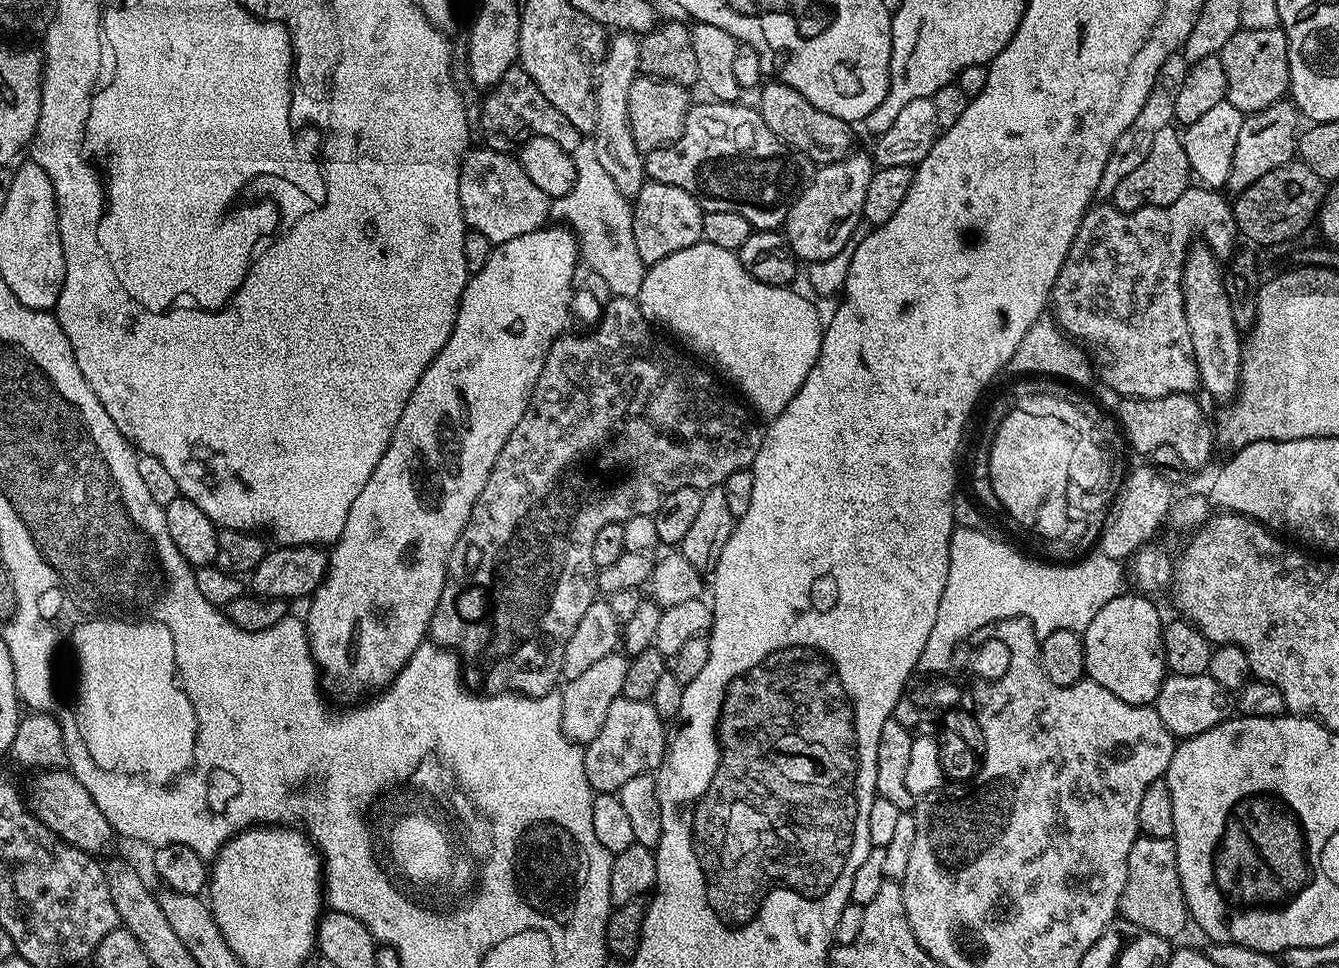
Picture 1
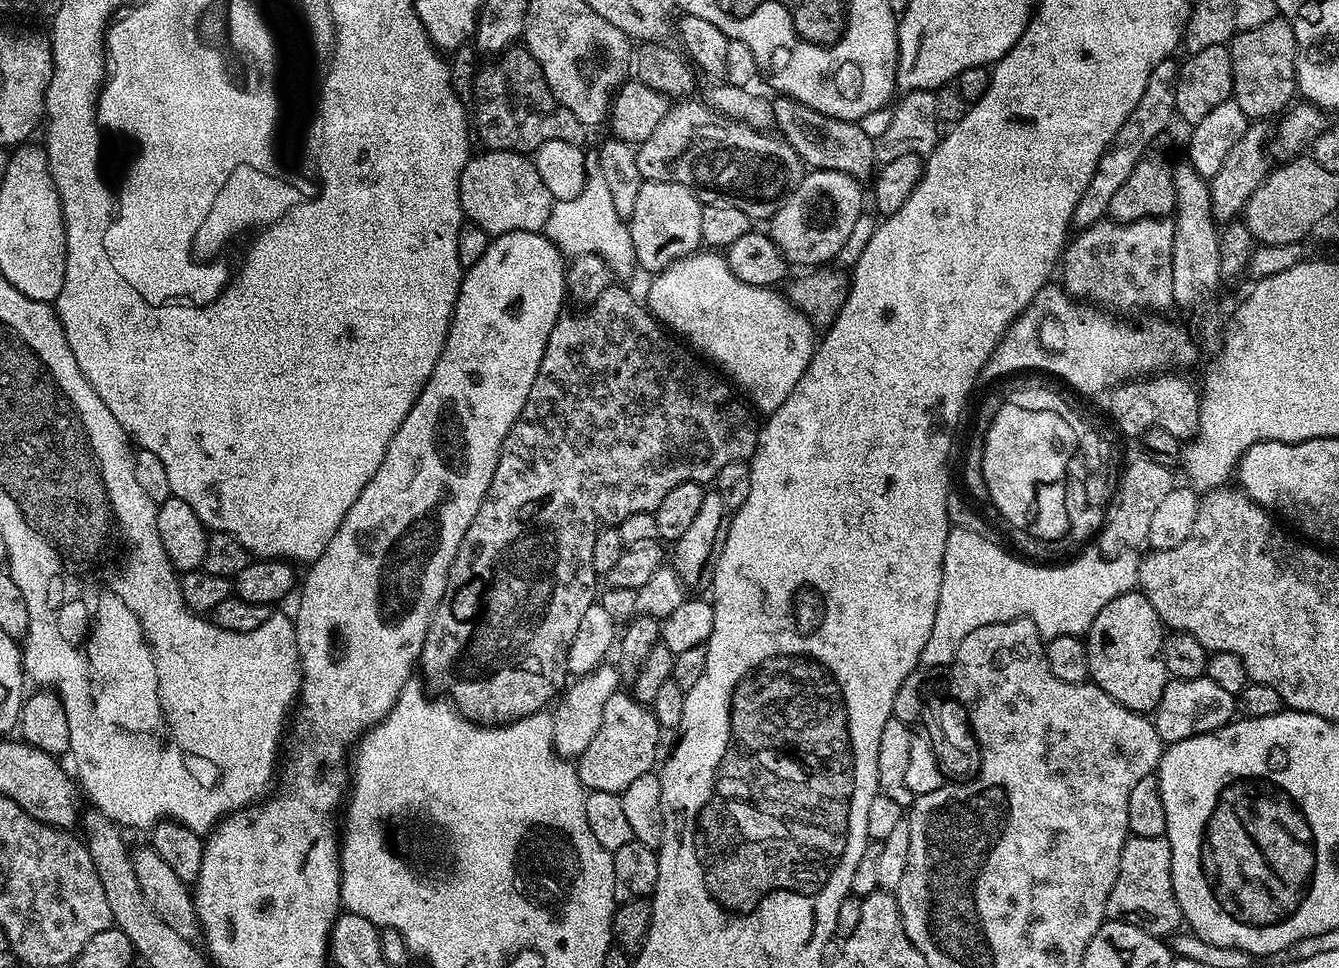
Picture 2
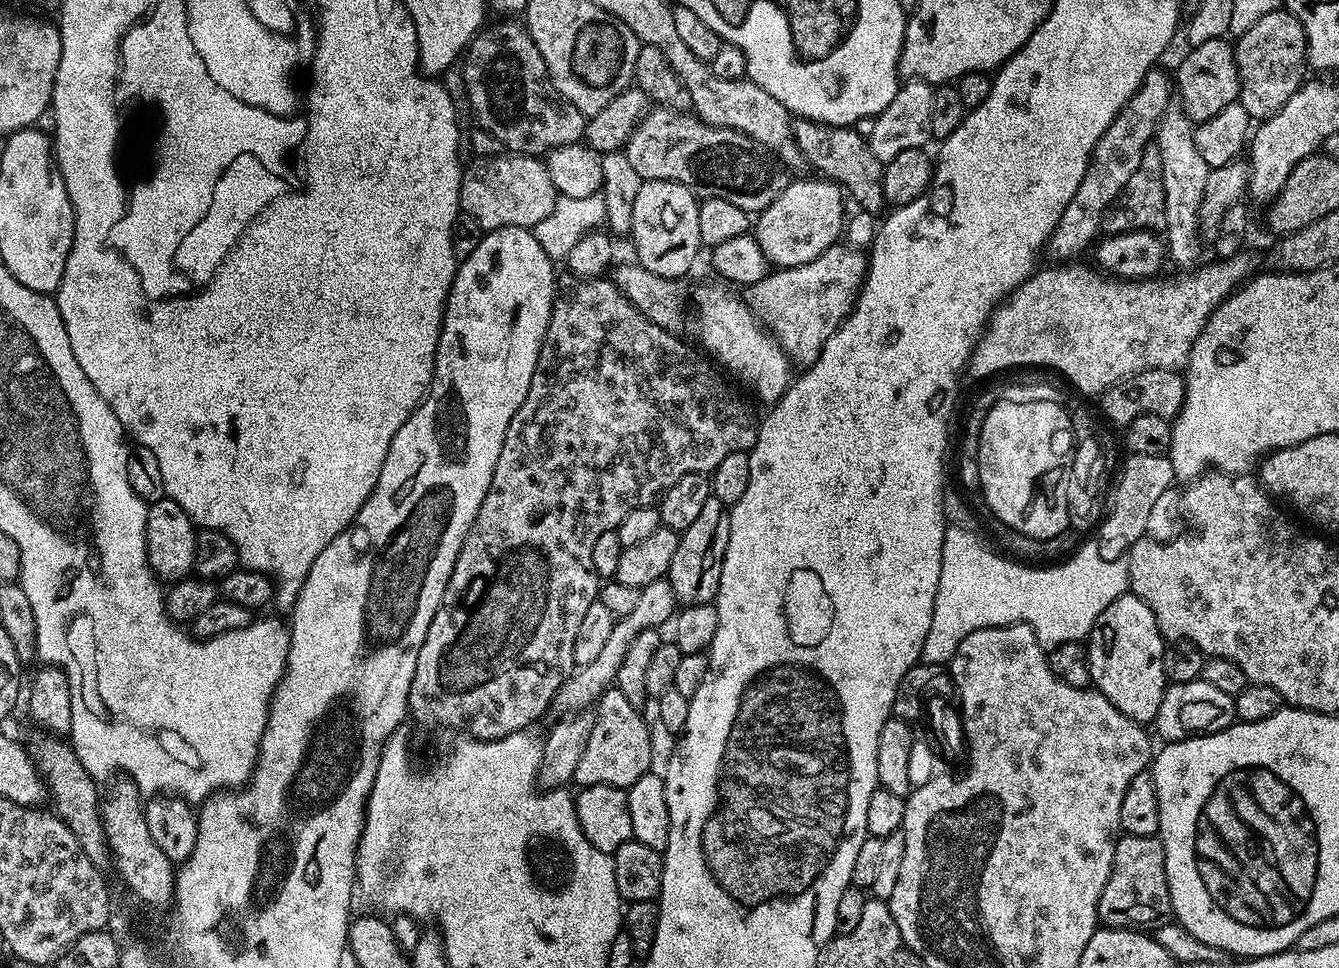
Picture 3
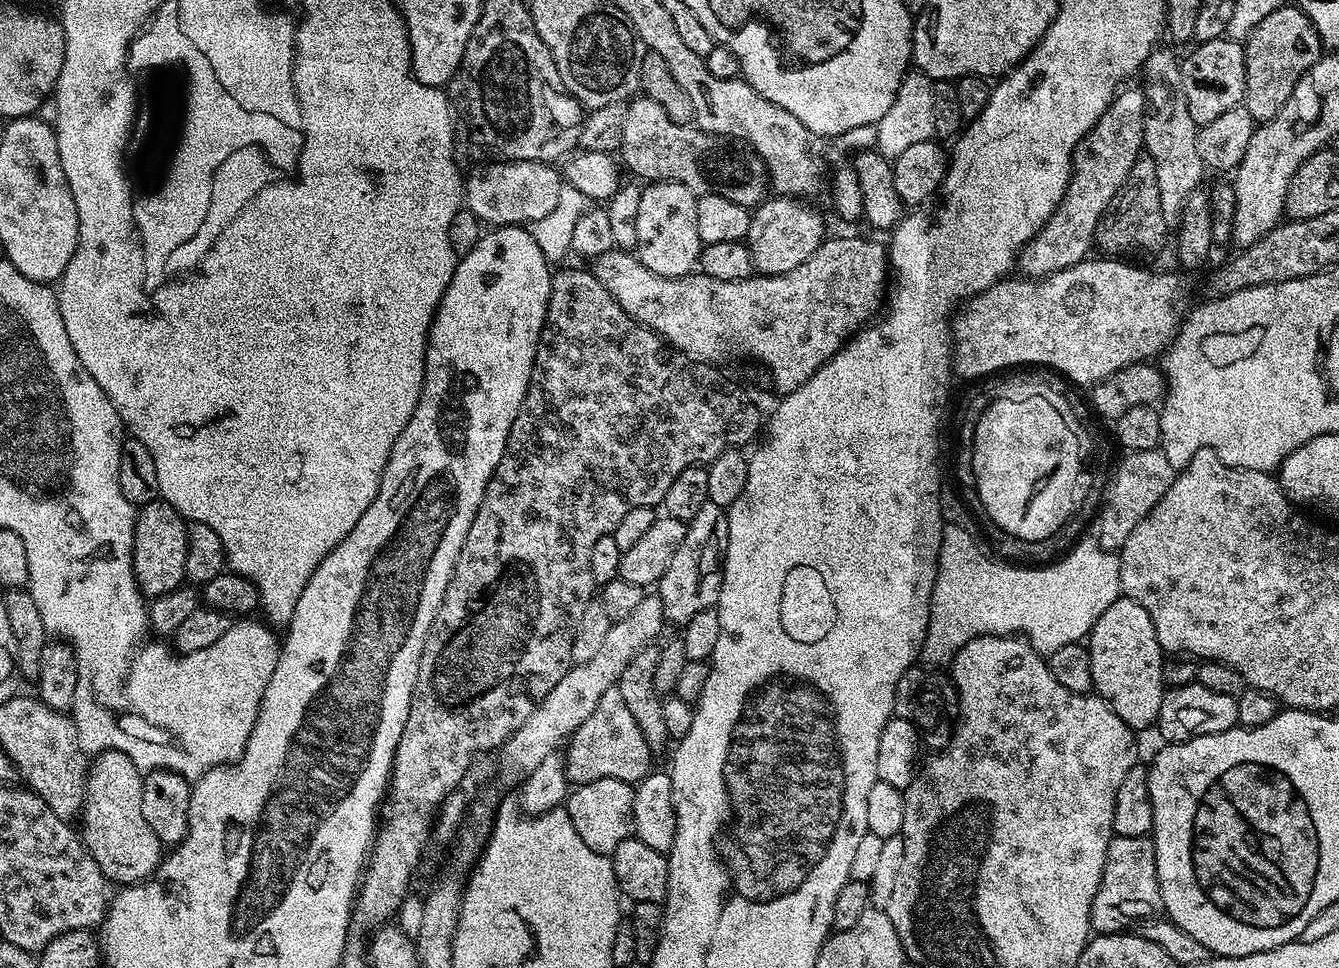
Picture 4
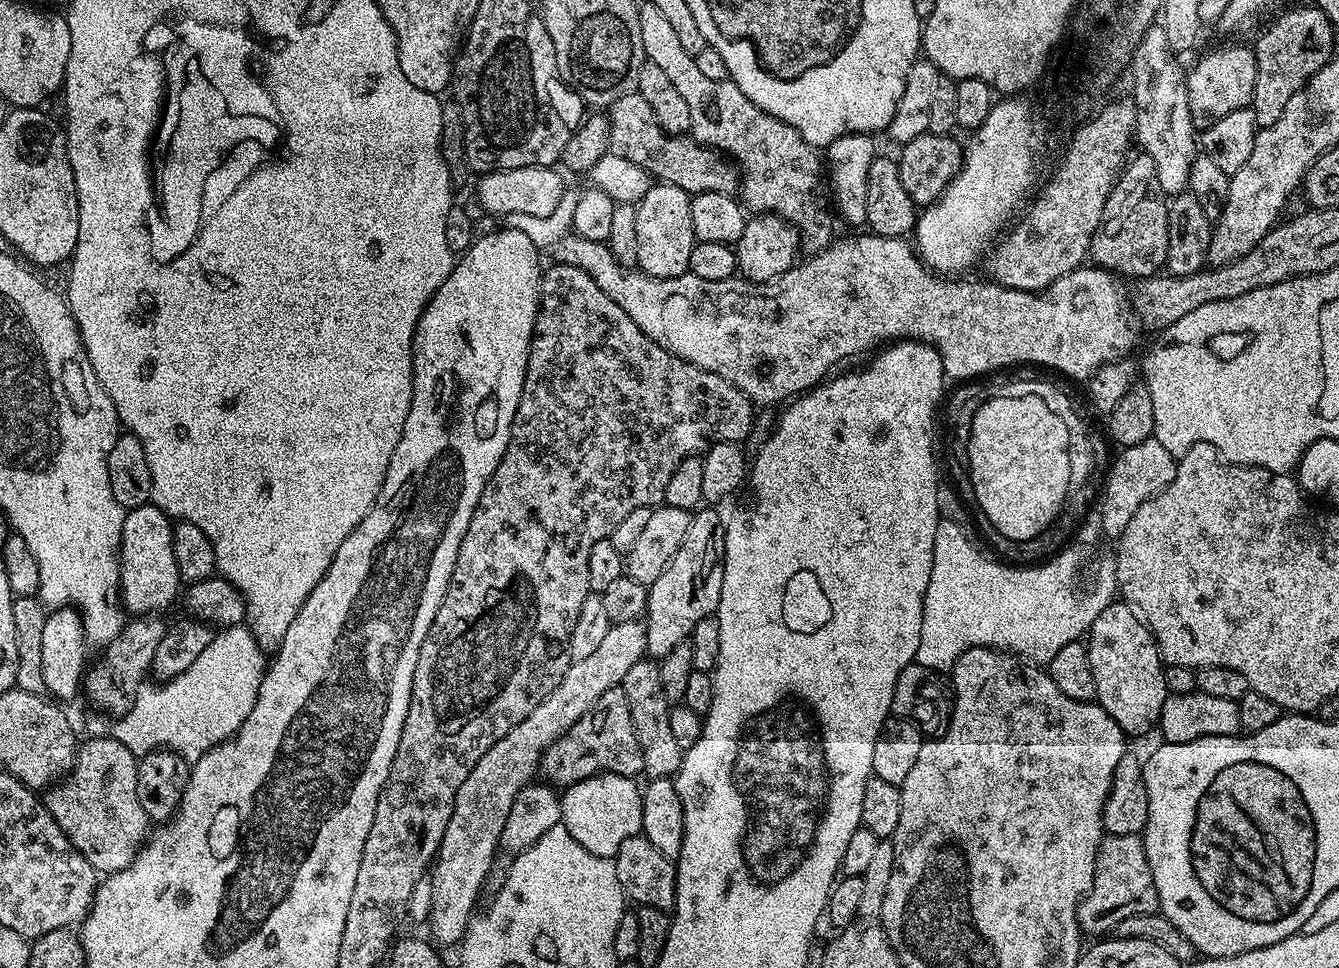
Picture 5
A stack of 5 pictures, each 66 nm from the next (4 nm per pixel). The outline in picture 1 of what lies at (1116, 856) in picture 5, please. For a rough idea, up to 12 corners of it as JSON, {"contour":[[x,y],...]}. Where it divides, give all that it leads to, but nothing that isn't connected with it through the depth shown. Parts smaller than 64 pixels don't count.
{"contour":[[1171,839],[1130,846],[1119,915],[1180,936],[1190,917]]}

